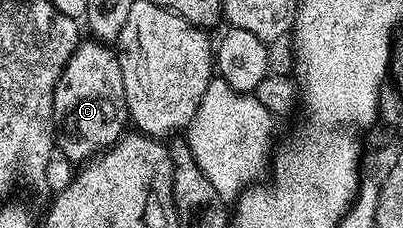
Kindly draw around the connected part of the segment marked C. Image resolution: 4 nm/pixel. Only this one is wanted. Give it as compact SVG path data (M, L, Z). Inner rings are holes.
M100 41L88 42L78 42L53 94L55 147L76 165L84 164L105 148L112 147L126 134L130 122L116 50Z

